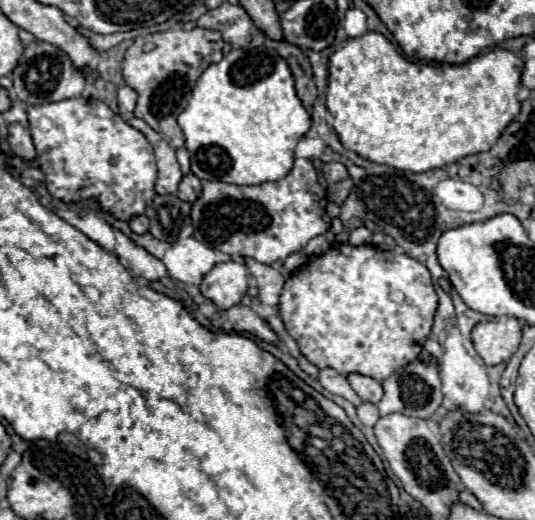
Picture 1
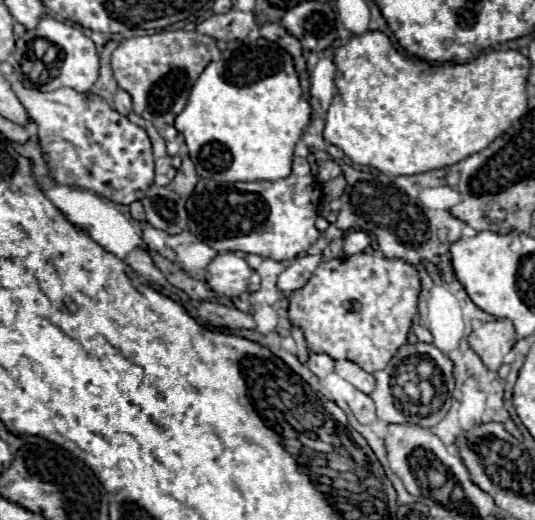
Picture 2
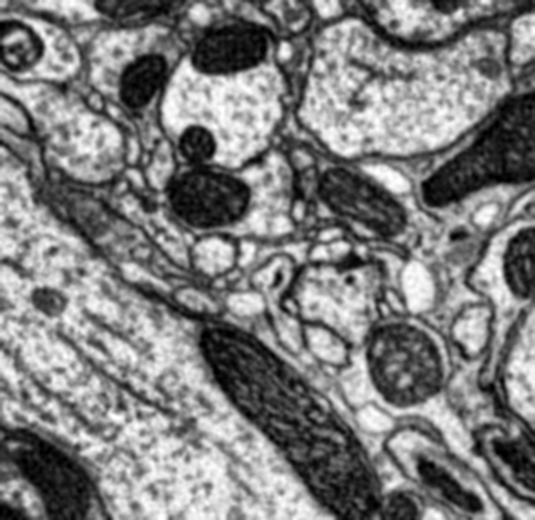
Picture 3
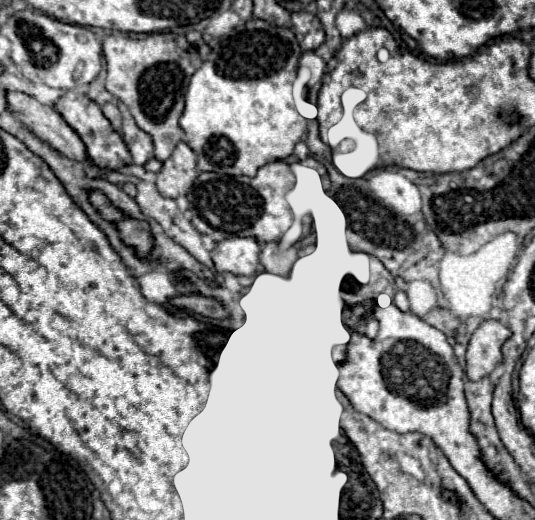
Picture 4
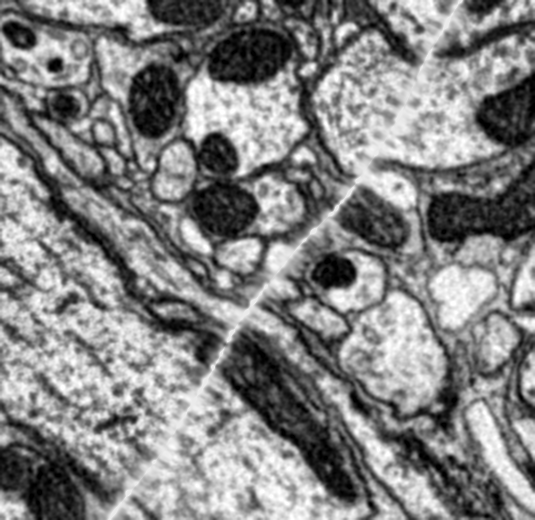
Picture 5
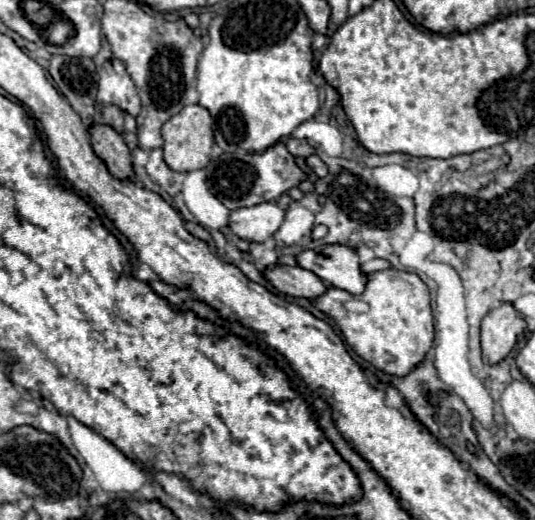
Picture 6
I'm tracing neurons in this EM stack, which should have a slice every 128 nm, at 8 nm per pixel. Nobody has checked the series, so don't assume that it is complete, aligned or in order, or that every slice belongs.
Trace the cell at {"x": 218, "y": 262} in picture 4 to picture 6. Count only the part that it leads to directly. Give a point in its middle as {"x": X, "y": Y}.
{"x": 256, "y": 224}

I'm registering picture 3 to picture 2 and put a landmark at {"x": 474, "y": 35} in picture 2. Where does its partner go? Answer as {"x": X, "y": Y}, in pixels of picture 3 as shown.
{"x": 450, "y": 18}

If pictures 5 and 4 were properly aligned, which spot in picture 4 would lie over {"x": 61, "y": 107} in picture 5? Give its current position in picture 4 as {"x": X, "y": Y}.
{"x": 64, "y": 102}

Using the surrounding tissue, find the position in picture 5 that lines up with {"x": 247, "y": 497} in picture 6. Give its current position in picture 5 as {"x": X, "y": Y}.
{"x": 244, "y": 515}

